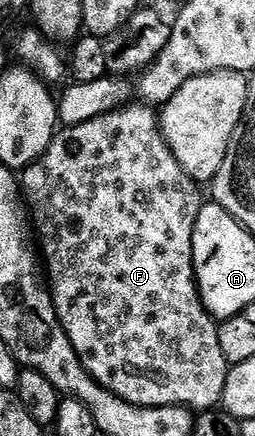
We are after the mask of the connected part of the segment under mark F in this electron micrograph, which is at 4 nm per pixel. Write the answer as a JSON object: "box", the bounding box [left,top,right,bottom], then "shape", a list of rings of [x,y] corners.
{"box":[21,106,229,410],"shape":[[[124,106],[116,111],[106,112],[103,116],[93,118],[89,122],[72,124],[56,131],[43,157],[30,164],[28,168],[22,169],[21,192],[25,197],[30,219],[33,221],[34,231],[37,233],[37,244],[41,249],[42,259],[45,261],[45,276],[49,281],[55,312],[85,371],[106,392],[112,392],[114,396],[122,396],[126,404],[138,408],[211,410],[222,401],[229,365],[221,354],[219,324],[204,306],[203,299],[199,296],[199,285],[195,282],[193,230],[197,222],[197,214],[205,200],[204,197],[199,197],[200,185],[187,176],[185,170],[181,170],[179,163],[173,158],[163,138],[163,131],[159,127],[156,109],[151,106],[131,107]]]}

